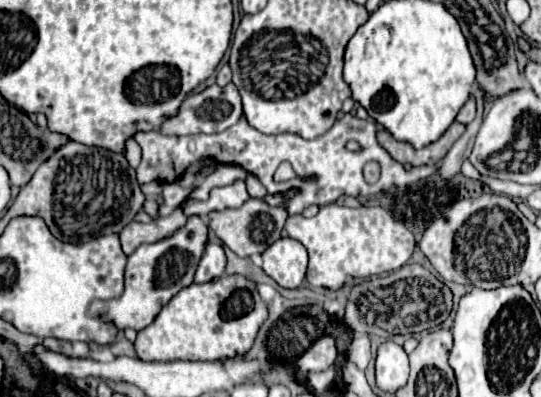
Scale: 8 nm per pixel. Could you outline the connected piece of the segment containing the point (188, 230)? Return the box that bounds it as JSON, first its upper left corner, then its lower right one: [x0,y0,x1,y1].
[88,216,208,330]

